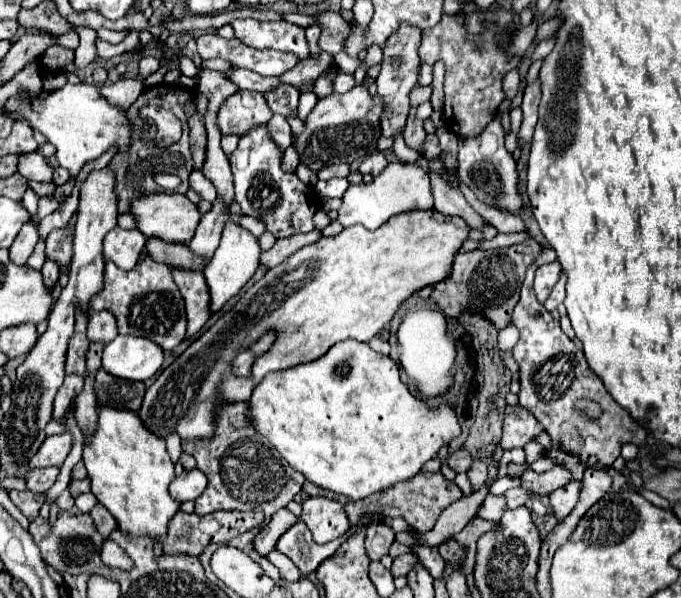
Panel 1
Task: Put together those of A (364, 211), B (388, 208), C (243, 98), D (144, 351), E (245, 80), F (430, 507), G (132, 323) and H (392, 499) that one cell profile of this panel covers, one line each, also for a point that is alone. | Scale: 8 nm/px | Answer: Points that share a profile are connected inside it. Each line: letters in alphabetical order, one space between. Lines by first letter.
A B
C
D
E
F H
G

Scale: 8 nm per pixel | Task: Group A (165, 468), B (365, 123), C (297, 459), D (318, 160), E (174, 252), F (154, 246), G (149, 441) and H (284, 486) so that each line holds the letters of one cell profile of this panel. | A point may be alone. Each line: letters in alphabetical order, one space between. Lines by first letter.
A G
B D
C
E F
H

